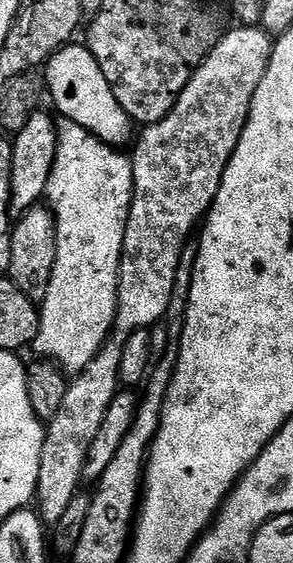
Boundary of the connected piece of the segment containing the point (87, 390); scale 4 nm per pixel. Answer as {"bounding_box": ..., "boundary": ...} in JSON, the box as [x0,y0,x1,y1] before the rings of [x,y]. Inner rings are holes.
{"bounding_box":[37,25,272,525],"boundary":[[[235,25],[232,28],[232,31],[230,28],[224,34],[219,44],[208,53],[203,64],[193,73],[189,85],[185,85],[181,97],[177,97],[177,105],[173,105],[173,109],[161,121],[146,124],[140,130],[143,132],[140,135],[138,132],[134,140],[135,152],[130,152],[129,155],[133,165],[133,197],[125,229],[123,257],[119,266],[119,308],[115,314],[115,326],[97,357],[85,370],[78,372],[70,380],[65,402],[61,404],[57,417],[53,417],[46,424],[37,492],[37,512],[44,524],[54,525],[61,521],[69,501],[73,501],[73,497],[80,494],[85,457],[89,457],[89,445],[93,445],[93,437],[97,437],[97,429],[101,429],[105,412],[113,402],[113,397],[121,390],[119,366],[125,341],[129,341],[133,333],[152,328],[164,318],[166,310],[169,309],[177,267],[181,265],[182,250],[185,249],[187,239],[196,234],[197,228],[206,220],[211,210],[221,181],[225,177],[225,169],[241,141],[241,133],[247,124],[257,85],[261,85],[261,77],[265,77],[269,69],[272,36],[268,35],[262,26]]]}

